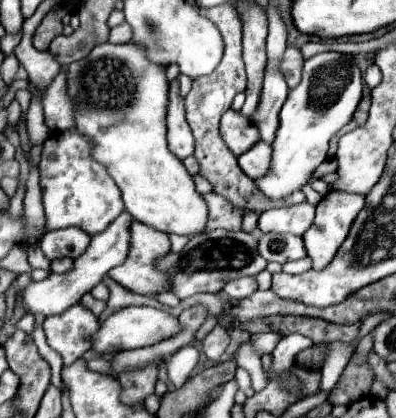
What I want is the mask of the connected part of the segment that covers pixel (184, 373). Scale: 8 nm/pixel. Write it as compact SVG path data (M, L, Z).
M187 345L172 356L172 362L166 363L170 382L176 389L183 386L190 378L198 360L198 350L192 345Z

